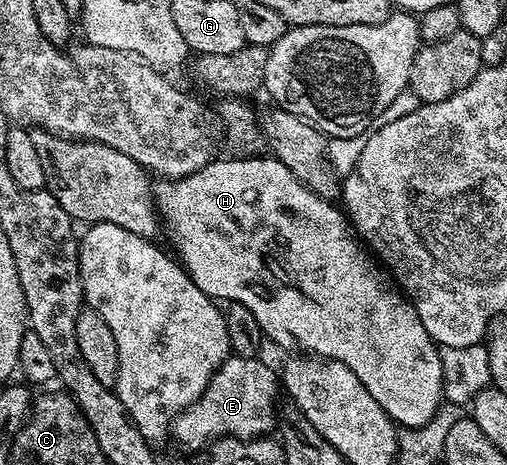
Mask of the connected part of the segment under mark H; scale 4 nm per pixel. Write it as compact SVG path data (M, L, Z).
M238 155L235 156L238 157L235 161L215 159L192 175L177 179L162 179L153 186L154 208L158 210L161 228L170 236L170 241L174 244L173 252L177 260L192 279L192 283L200 287L200 291L204 291L219 302L235 301L248 307L248 311L256 315L256 323L260 323L263 338L267 342L275 341L282 349L298 348L294 350L319 359L344 363L344 367L348 367L348 371L352 371L352 375L356 375L356 379L360 379L360 383L368 387L368 395L372 395L372 399L380 403L380 407L390 416L395 426L403 430L424 427L437 415L444 401L441 357L439 346L435 345L428 331L424 331L424 323L420 323L420 315L416 315L414 305L406 300L396 288L395 282L380 268L379 262L367 252L363 242L356 236L345 212L337 204L325 201L323 197L317 197L308 187L304 187L304 183L300 183L300 179L296 179L296 175L292 175L292 171L288 171L288 167L284 167L284 163L280 163L275 157L258 156Z

